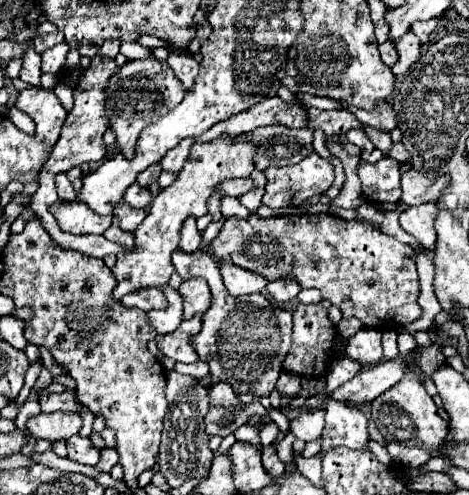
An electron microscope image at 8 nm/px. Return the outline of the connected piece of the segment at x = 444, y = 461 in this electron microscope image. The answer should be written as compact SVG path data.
M440 455L440 457L432 457L424 467L428 471L444 471L444 469L450 469L450 465L452 465L452 461L448 457Z

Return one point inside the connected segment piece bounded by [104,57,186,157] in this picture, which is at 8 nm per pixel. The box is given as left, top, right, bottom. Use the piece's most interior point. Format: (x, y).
(142, 91)

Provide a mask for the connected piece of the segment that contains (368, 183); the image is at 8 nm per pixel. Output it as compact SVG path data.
M382 157L378 163L358 165L358 177L362 181L362 193L368 203L398 203L402 197L400 189L400 163L392 157Z

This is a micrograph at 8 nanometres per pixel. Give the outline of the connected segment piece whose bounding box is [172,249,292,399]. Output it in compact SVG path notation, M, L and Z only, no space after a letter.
M178 249L172 255L172 265L180 277L204 277L210 285L214 311L204 313L202 331L192 337L196 353L210 365L210 373L220 381L228 381L236 395L250 393L256 399L268 397L276 387L278 375L282 371L282 361L292 345L292 313L272 305L262 293L242 297L240 305L238 299L226 291L218 263L204 251L186 255Z

